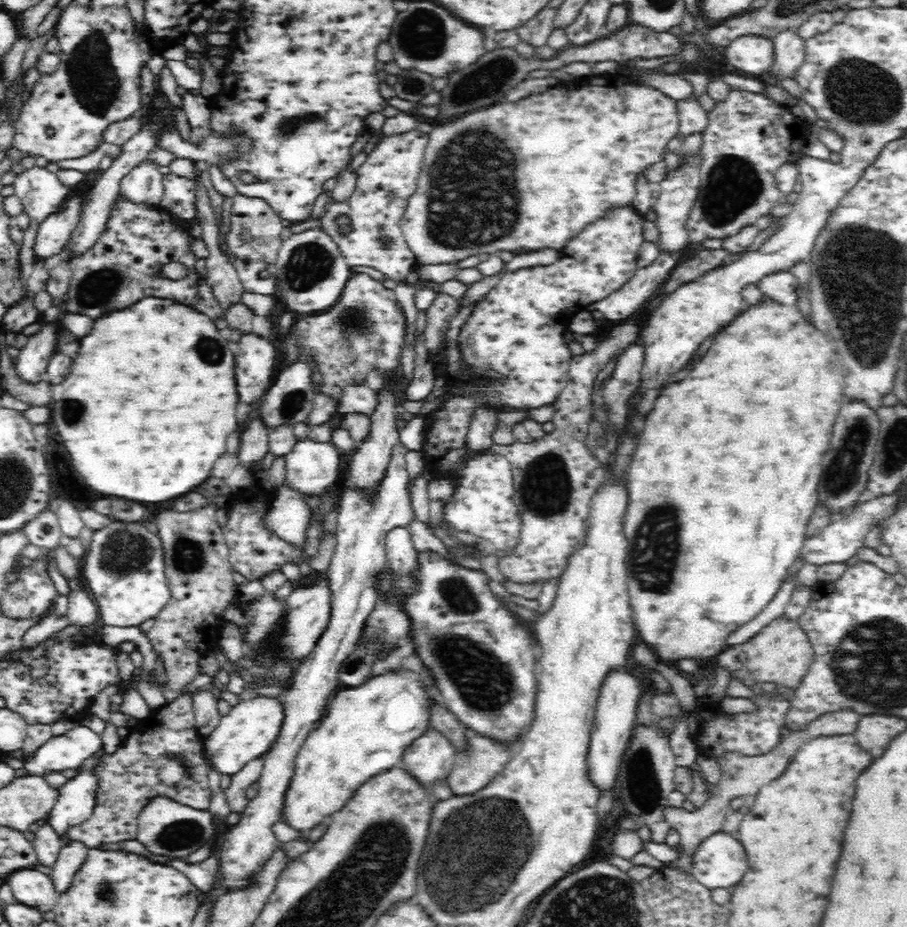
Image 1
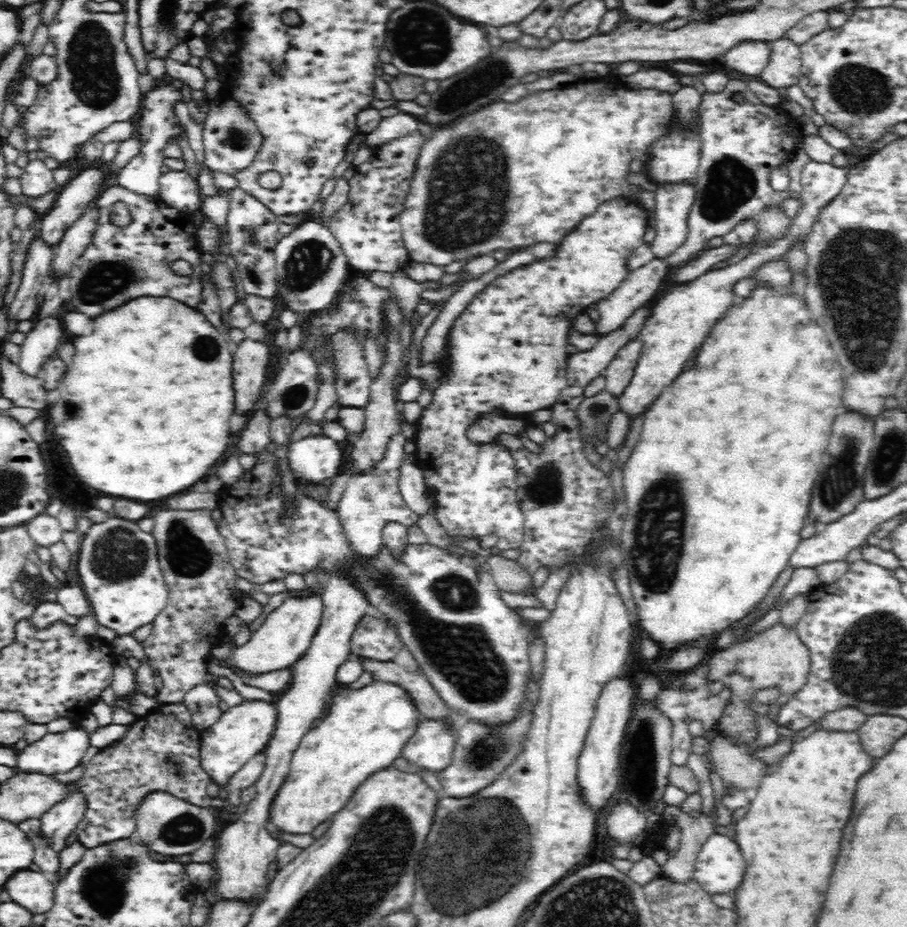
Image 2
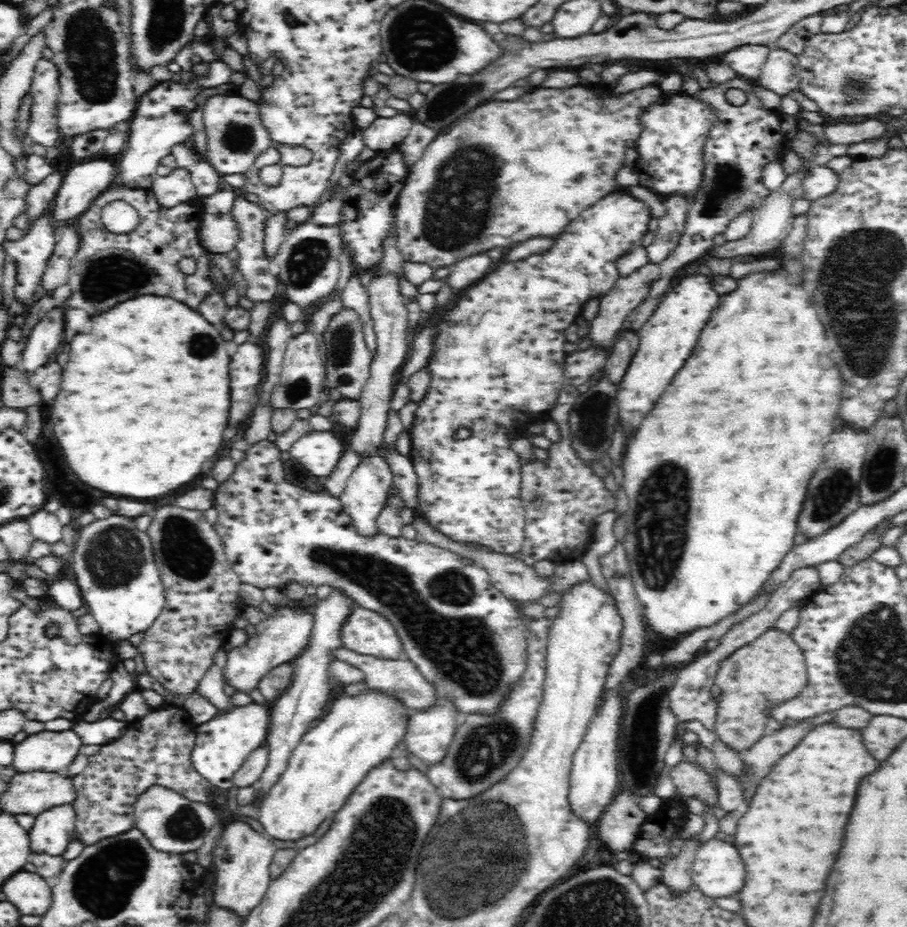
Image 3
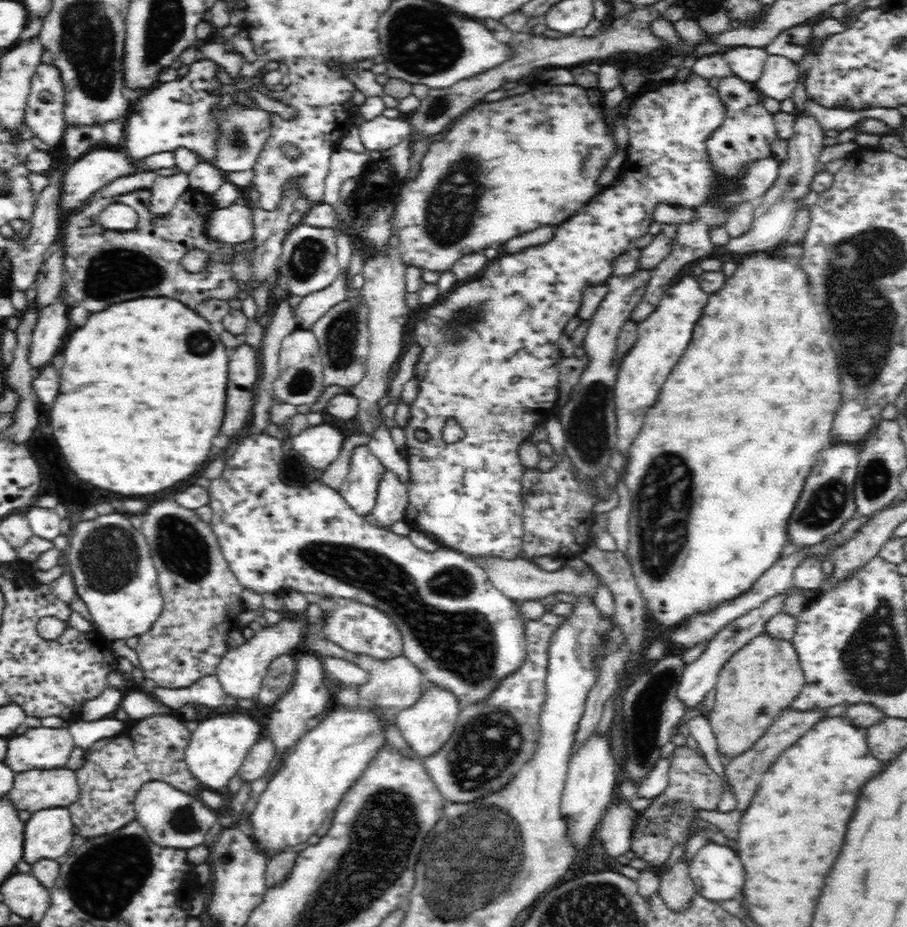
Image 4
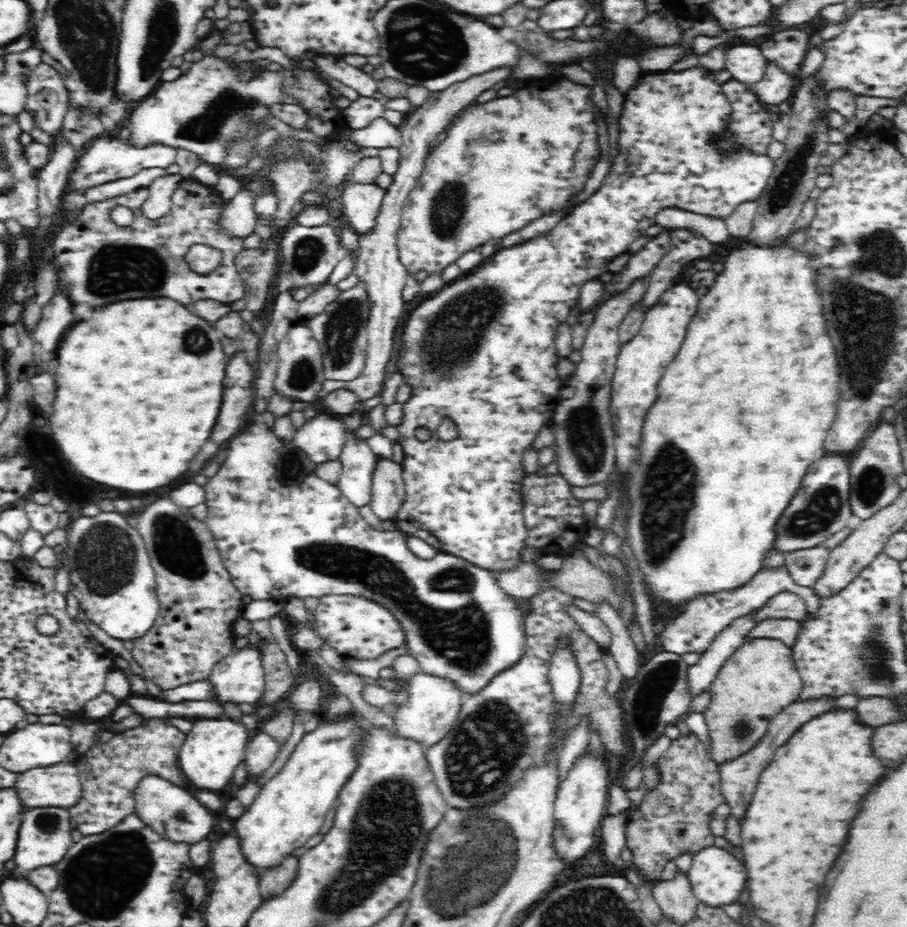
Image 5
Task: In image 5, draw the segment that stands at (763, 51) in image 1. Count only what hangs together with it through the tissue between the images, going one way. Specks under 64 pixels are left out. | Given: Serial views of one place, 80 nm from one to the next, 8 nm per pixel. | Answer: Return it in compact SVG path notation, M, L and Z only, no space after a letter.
M736 45L725 52L726 70L749 86L764 76L766 63L766 56L755 45Z

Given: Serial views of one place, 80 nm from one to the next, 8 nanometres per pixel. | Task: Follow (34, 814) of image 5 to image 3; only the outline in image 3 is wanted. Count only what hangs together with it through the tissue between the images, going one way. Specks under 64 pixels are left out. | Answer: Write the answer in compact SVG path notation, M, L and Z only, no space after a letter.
M74 803L53 806L50 810L38 814L29 833L32 852L46 852L61 856L75 837L75 827Z

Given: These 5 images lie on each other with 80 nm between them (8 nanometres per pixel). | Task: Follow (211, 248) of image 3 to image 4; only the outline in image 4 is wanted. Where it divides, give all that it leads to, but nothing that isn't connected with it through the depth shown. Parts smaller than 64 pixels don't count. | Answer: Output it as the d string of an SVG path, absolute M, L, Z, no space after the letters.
M241 196L226 209L212 210L206 220L208 239L224 247L234 247L253 238L251 204Z

